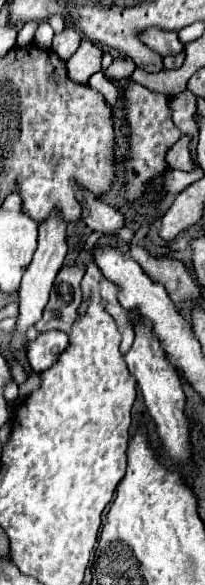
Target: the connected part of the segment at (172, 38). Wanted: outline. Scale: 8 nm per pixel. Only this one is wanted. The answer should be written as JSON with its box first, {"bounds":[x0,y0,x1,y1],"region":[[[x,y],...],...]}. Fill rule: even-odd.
{"bounds":[142,28,184,58],"region":[[[152,28],[146,30],[142,34],[142,42],[154,50],[156,54],[160,54],[162,58],[168,54],[180,54],[184,50],[184,44],[180,42],[176,32],[168,32],[168,30],[160,30],[160,28]]]}

